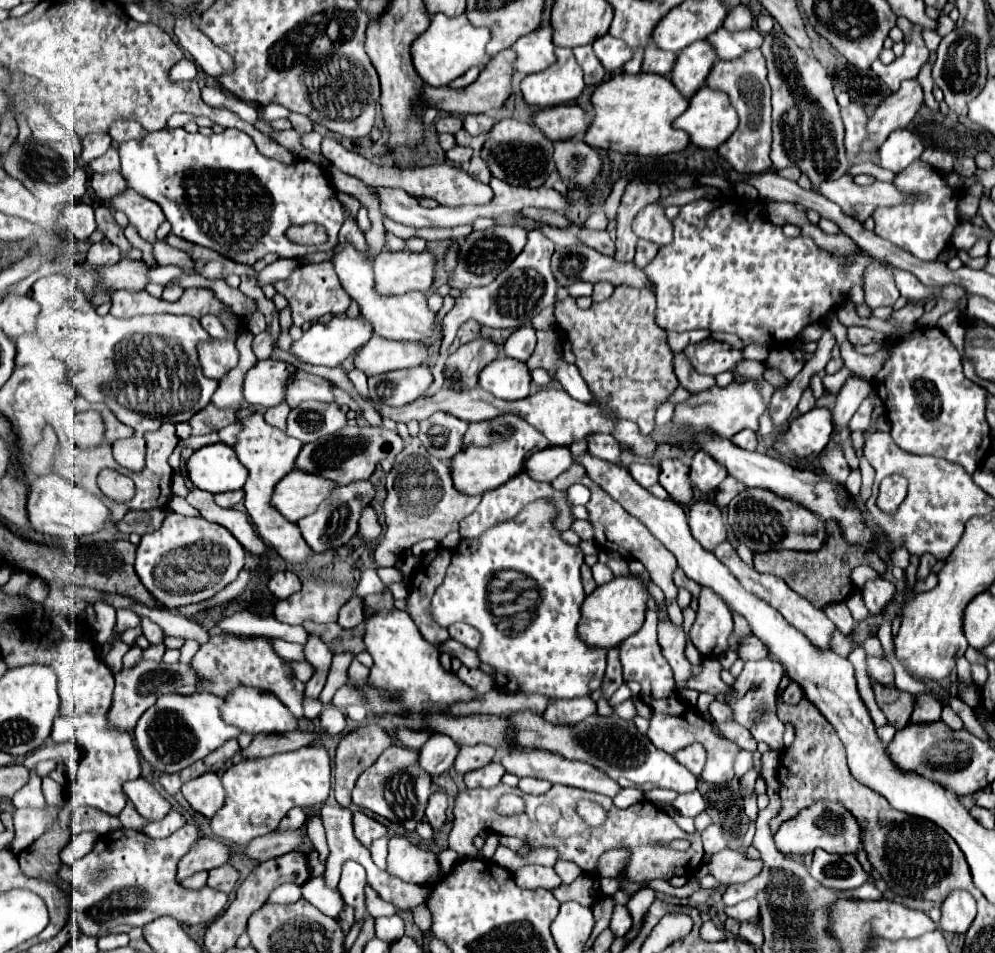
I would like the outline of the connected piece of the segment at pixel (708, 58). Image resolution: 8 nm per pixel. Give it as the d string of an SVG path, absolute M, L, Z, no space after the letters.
M698 40L692 46L680 50L676 64L670 72L670 80L682 94L686 94L686 98L692 98L692 94L704 84L716 60L718 56L714 48L708 42Z

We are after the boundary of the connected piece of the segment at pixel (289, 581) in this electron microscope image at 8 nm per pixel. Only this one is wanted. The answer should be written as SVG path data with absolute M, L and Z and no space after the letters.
M282 570L282 572L274 572L272 578L268 580L268 588L270 592L282 600L282 598L288 598L292 596L294 592L300 590L300 578L292 572L292 570Z

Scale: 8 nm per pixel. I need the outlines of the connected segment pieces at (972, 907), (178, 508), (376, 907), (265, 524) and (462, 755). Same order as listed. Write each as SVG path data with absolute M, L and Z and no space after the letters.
M966 890L952 892L942 904L940 930L952 934L966 934L976 916L976 900Z
M172 495L168 506L169 509L171 509L172 511L182 514L184 516L202 517L197 509L190 506L190 504L188 504L184 498L177 495Z
M366 886L366 908L368 908L368 914L374 918L396 914L396 908L390 902L384 902L370 886Z
M258 412L250 418L244 418L244 430L238 434L238 444L234 446L240 462L246 466L248 470L248 482L244 484L244 504L246 504L246 512L258 532L258 536L272 546L286 562L290 564L302 564L312 556L310 546L304 542L300 528L292 522L288 522L280 512L276 512L270 504L274 486L282 480L282 476L286 476L288 472L292 472L296 468L296 456L302 448L302 442L296 438L286 436L282 430L272 428L270 424L266 424L264 416Z
M484 744L460 746L460 752L458 752L456 762L454 762L454 768L460 774L466 774L466 772L472 772L472 770L478 770L478 768L488 766L488 762L492 762L494 756L496 756L494 748L484 746Z

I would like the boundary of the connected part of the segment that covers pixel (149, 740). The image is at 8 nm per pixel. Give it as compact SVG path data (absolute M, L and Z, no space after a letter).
M198 692L190 696L180 696L180 694L162 694L154 706L150 706L138 720L134 728L134 744L142 756L144 762L150 764L156 772L170 774L178 772L192 762L204 758L224 742L236 738L240 730L234 726L228 726L220 718L220 708L222 700L220 696L208 694L208 692Z

